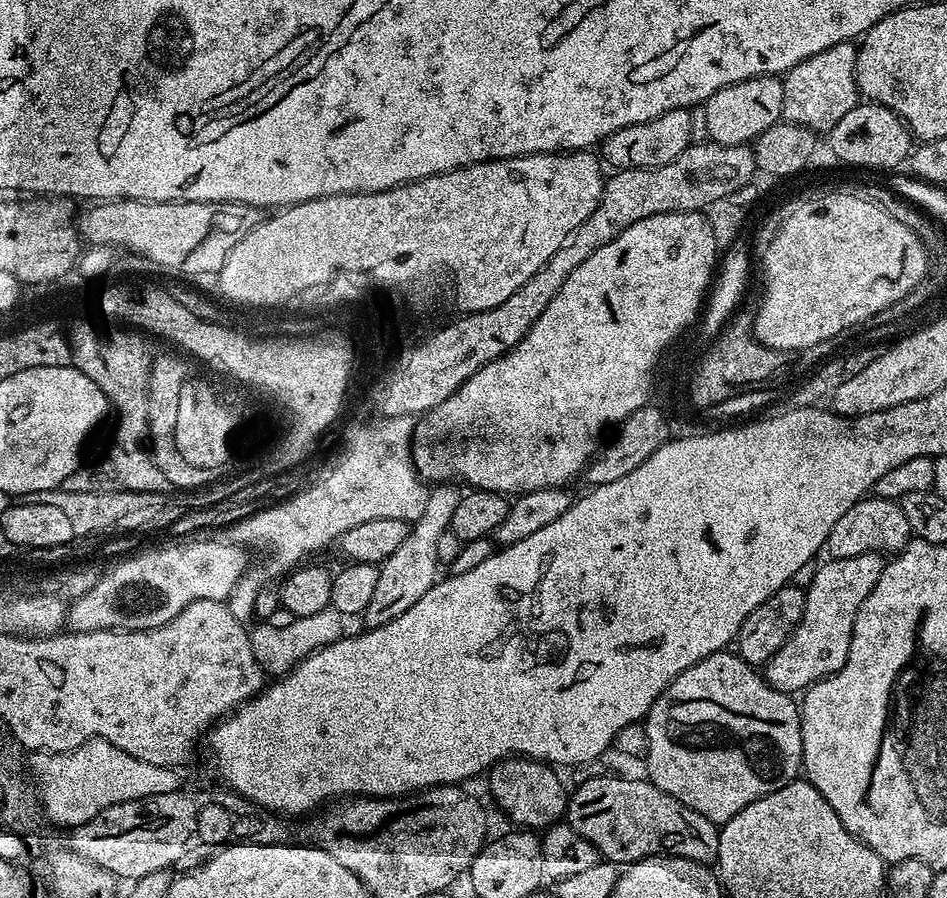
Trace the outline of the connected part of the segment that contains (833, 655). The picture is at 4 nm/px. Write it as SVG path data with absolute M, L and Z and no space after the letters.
M867 552L866 554L858 554L854 558L838 558L833 560L831 558L825 559L825 564L822 563L817 567L814 578L808 584L804 594L804 609L802 610L802 618L798 622L798 626L786 638L786 642L779 650L768 659L767 664L763 665L762 675L764 681L770 686L774 686L774 690L782 690L789 694L800 694L805 690L818 683L819 680L826 680L830 676L834 676L836 671L846 662L846 658L850 654L850 638L854 634L854 618L858 618L858 610L862 606L862 602L866 602L866 598L870 598L870 590L874 590L874 586L878 586L878 578L882 578L882 570L886 563L885 557L878 552Z

